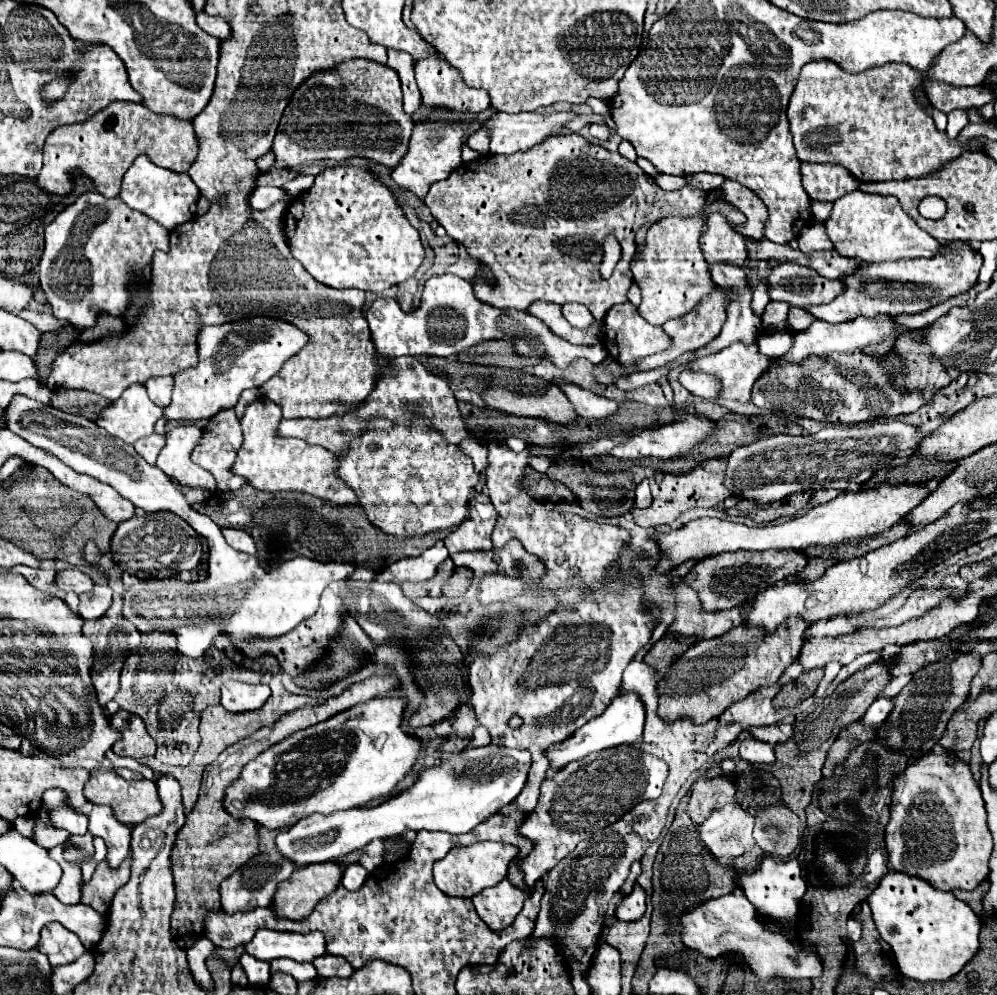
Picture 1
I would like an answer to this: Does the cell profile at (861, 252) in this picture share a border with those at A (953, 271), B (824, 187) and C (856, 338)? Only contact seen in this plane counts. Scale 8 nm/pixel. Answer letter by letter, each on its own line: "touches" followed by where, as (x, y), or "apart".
A: touches (906, 258)
B: touches (846, 194)
C: apart

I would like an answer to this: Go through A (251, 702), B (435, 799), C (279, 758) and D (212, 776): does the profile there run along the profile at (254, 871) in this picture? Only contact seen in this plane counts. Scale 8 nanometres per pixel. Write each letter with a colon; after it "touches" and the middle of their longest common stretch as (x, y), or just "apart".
A: apart
B: touches (287, 857)
C: apart
D: touches (228, 877)

